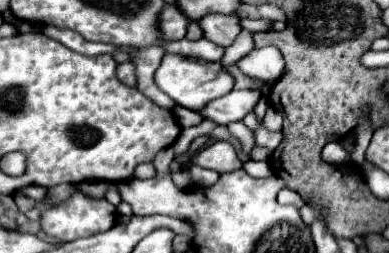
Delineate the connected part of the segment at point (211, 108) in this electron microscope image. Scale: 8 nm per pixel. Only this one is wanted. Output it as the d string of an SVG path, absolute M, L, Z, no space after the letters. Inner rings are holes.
M233 90L207 104L201 114L203 118L215 120L217 124L229 124L235 120L243 120L249 112L253 112L259 98L261 92L257 90Z

